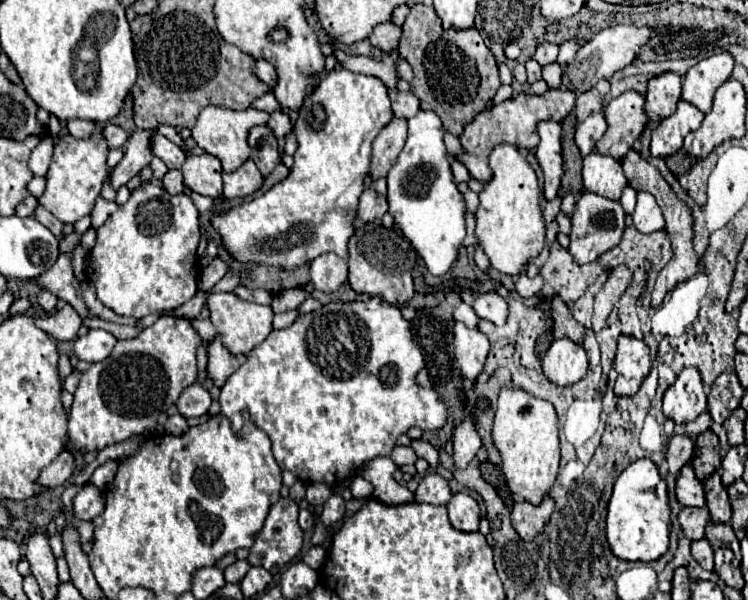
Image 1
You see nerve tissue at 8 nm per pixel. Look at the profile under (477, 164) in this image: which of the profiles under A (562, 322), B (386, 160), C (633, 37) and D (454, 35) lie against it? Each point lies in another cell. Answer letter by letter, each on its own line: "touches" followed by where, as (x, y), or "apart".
A: apart
B: apart
C: touches (569, 89)
D: touches (470, 121)

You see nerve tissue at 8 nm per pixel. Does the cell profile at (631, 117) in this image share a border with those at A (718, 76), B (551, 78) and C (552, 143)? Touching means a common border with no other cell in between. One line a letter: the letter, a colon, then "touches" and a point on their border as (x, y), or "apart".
A: apart
B: apart
C: apart

